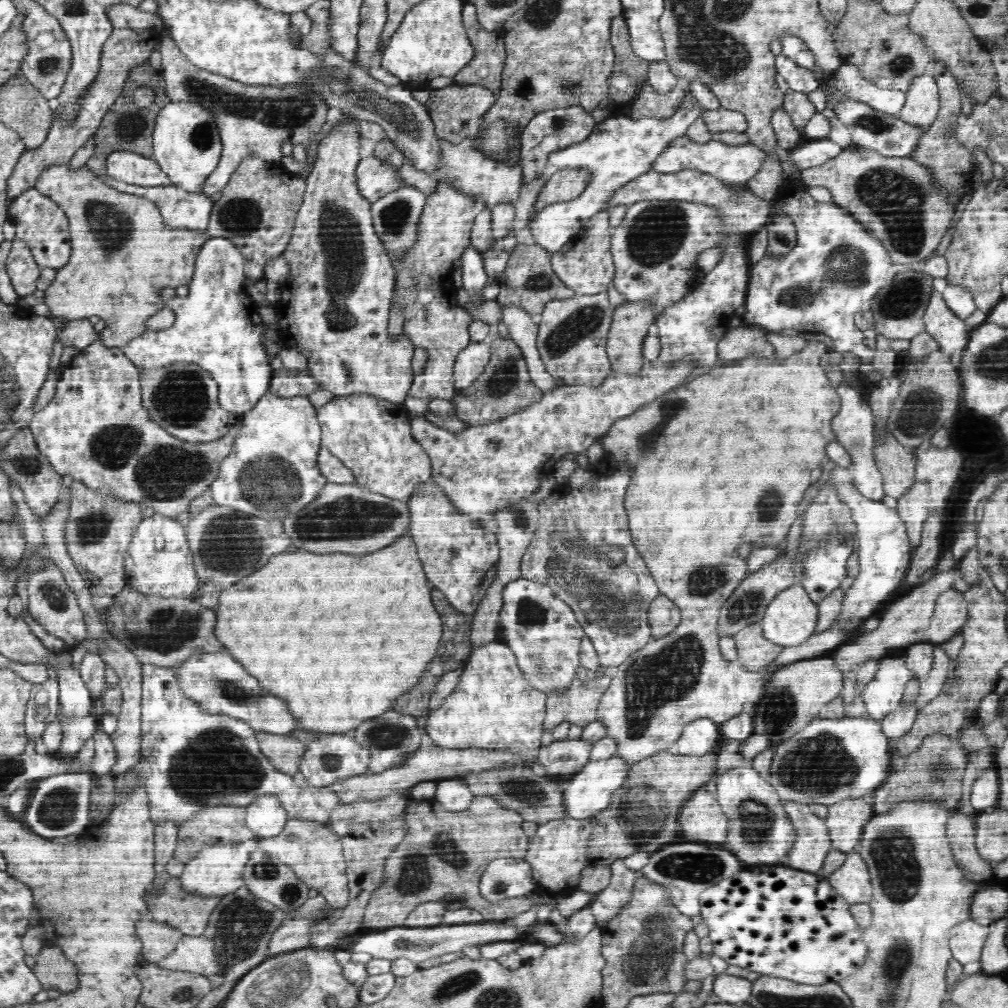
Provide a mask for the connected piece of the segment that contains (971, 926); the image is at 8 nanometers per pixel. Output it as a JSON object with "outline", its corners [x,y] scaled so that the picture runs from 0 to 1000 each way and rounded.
{"outline":[[[964,913],[953,915],[944,921],[942,927],[942,940],[945,950],[954,957],[971,954],[972,944],[975,942],[976,935],[983,925],[983,919],[968,917]]]}

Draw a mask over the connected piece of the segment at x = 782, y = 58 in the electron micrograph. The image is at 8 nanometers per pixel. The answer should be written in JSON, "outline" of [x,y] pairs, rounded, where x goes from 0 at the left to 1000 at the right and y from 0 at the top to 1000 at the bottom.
{"outline":[[[777,53],[770,55],[769,66],[785,89],[802,92],[813,87],[813,80],[808,71],[790,63],[788,59]]]}

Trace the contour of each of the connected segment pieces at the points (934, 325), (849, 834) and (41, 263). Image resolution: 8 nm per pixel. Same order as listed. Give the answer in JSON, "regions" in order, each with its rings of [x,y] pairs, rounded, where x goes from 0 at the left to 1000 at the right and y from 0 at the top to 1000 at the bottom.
{"regions":[[[[927,287],[924,288],[916,318],[918,328],[933,341],[934,349],[940,353],[955,351],[961,331],[958,319],[941,307],[935,293]]],[[[856,791],[824,798],[818,813],[823,832],[826,833],[826,842],[841,847],[846,845],[855,831],[857,819],[867,808],[866,798],[858,796]]],[[[28,186],[16,193],[8,204],[7,216],[16,225],[16,236],[23,238],[39,265],[62,266],[70,253],[70,232],[64,208],[35,186]]]]}

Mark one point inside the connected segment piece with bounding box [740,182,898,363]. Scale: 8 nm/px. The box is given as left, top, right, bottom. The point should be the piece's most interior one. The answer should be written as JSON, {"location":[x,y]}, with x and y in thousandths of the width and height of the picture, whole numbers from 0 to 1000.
{"location":[828,268]}

